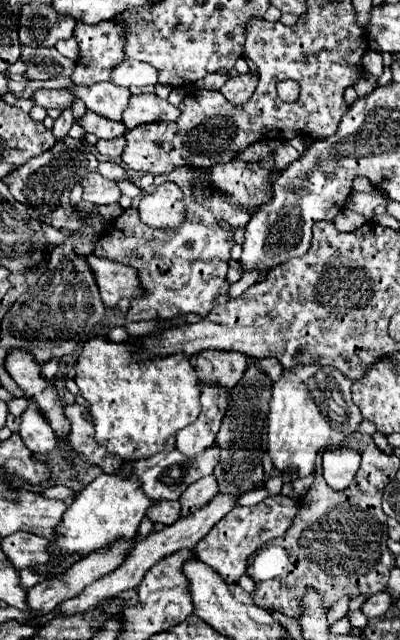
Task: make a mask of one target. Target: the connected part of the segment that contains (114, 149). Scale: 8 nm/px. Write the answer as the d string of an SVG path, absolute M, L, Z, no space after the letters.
M120 137L120 141L96 141L96 151L108 159L118 159L124 145L126 145L124 137Z

